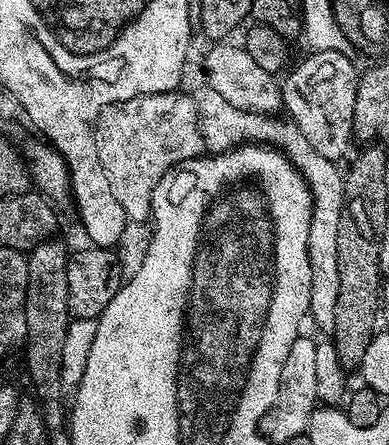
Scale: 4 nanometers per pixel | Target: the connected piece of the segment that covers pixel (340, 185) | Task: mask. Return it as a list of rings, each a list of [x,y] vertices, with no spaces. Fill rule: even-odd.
[[[208,85],[203,86],[203,91],[199,95],[195,94],[193,100],[198,106],[198,130],[202,133],[202,146],[207,152],[231,151],[236,146],[248,143],[277,147],[304,177],[312,197],[312,225],[308,225],[308,265],[312,265],[312,297],[310,298],[309,318],[312,323],[314,319],[315,325],[323,327],[326,333],[333,332],[336,297],[340,293],[340,265],[336,265],[336,233],[340,230],[340,213],[344,209],[344,185],[346,184],[339,164],[328,157],[320,157],[320,153],[316,153],[316,149],[312,149],[308,137],[304,137],[304,133],[300,133],[300,129],[295,123],[291,123],[289,118],[278,119],[277,114],[261,115],[255,111],[248,111],[244,107],[228,105],[228,101],[224,101],[224,97],[220,97],[220,93],[216,93],[216,89],[212,89]]]

